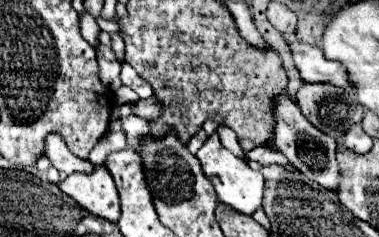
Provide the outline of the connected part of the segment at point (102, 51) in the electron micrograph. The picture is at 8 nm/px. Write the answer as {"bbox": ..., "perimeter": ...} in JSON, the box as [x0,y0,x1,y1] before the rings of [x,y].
{"bbox":[96,45,120,89],"perimeter":[[[96,45],[96,61],[98,61],[98,77],[104,87],[118,89],[120,87],[120,63],[116,61],[112,49],[104,45]]]}

